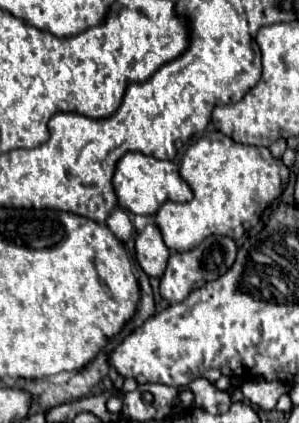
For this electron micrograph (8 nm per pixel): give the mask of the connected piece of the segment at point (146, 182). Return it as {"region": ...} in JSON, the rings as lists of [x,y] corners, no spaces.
{"region":[[[127,153],[119,159],[113,175],[113,187],[119,205],[133,215],[155,215],[165,201],[185,203],[193,199],[193,191],[187,185],[187,181],[181,177],[177,163],[147,157],[143,153]]]}

